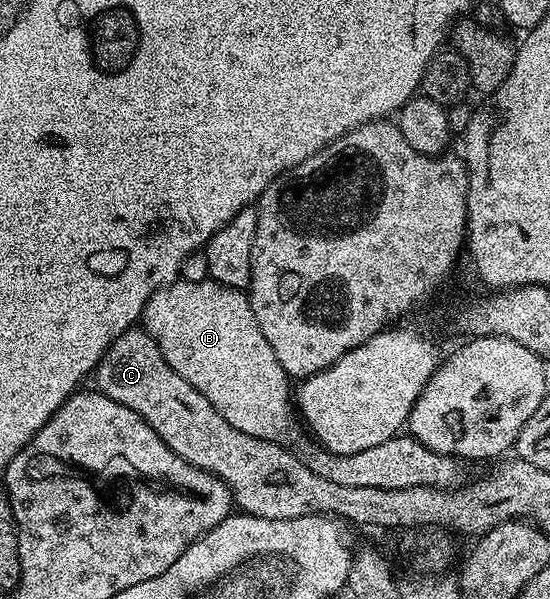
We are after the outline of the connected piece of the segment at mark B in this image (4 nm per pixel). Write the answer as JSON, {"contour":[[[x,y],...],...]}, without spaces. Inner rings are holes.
{"contour":[[[179,278],[172,284],[157,288],[150,295],[142,312],[141,323],[156,342],[156,346],[160,346],[164,362],[168,362],[168,366],[172,366],[172,370],[176,370],[176,374],[180,374],[184,382],[200,390],[200,394],[204,394],[204,398],[212,402],[212,406],[221,414],[224,422],[228,422],[228,426],[236,426],[236,430],[252,434],[252,438],[291,449],[304,462],[304,466],[312,470],[312,474],[320,474],[320,478],[328,478],[328,482],[336,482],[340,486],[380,486],[382,490],[404,490],[408,486],[454,488],[463,483],[464,464],[461,459],[437,452],[435,448],[428,448],[409,434],[393,436],[388,442],[380,442],[380,446],[368,446],[368,450],[360,450],[347,456],[338,456],[335,452],[328,451],[317,439],[307,435],[296,415],[291,377],[286,375],[284,366],[280,366],[276,350],[268,346],[268,338],[264,338],[264,330],[260,330],[260,322],[256,322],[256,314],[252,314],[250,298],[245,291],[217,284],[209,278]]]}

